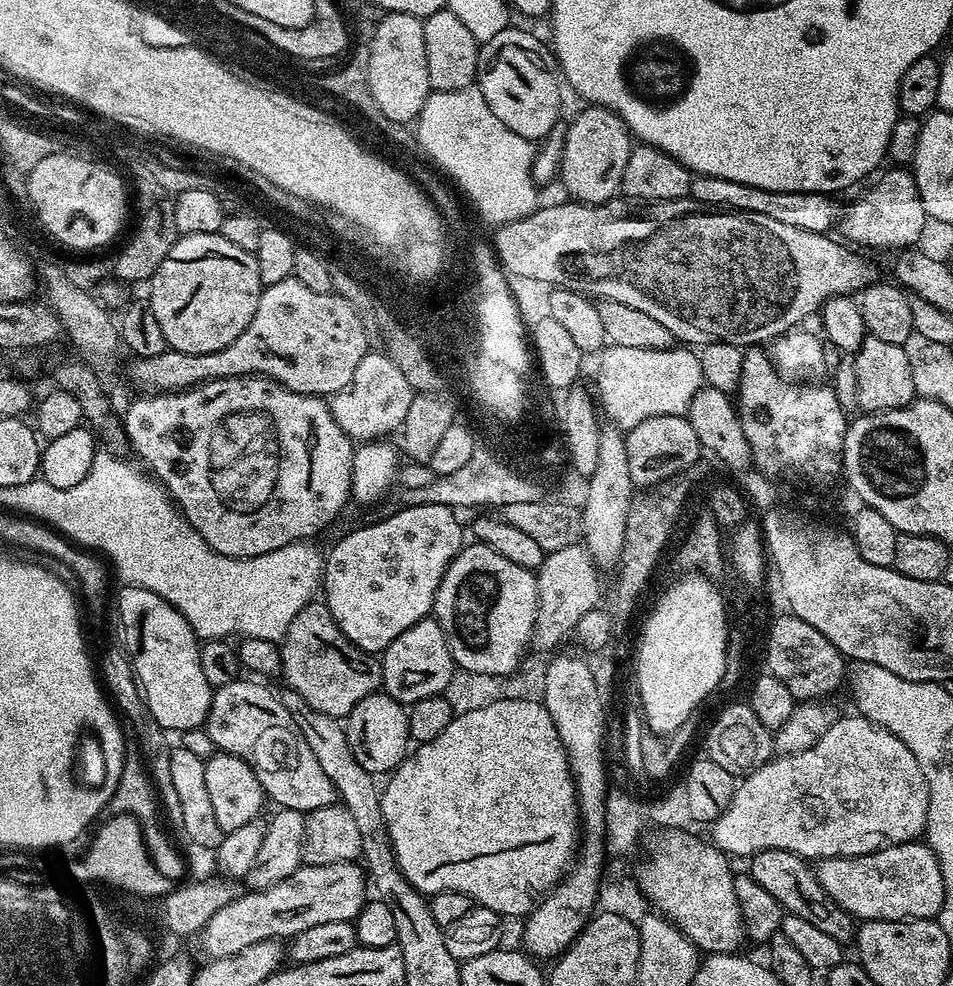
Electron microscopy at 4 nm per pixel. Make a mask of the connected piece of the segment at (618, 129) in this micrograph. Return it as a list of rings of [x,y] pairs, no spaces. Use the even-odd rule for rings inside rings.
[[[584,106],[584,109],[572,120],[572,125],[567,125],[564,133],[564,149],[560,163],[559,183],[564,183],[564,188],[569,192],[573,201],[582,204],[604,204],[613,199],[621,191],[622,170],[626,170],[626,162],[630,158],[634,147],[634,137],[628,127],[608,108]]]

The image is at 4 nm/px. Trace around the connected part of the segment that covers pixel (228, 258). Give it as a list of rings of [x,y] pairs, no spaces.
[[[219,232],[177,238],[170,254],[166,254],[162,266],[158,266],[153,274],[150,287],[152,289],[146,293],[146,299],[162,329],[165,345],[173,352],[186,354],[210,354],[230,346],[230,342],[234,342],[234,338],[250,326],[250,318],[254,318],[254,310],[258,310],[258,298],[262,291],[256,253],[226,242]]]

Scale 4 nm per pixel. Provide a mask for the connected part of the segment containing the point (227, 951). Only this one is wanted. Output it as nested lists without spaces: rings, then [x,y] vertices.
[[[334,862],[330,866],[304,864],[284,881],[266,889],[245,891],[222,906],[199,933],[200,948],[208,960],[226,958],[254,946],[254,942],[293,938],[324,922],[355,921],[366,903],[366,872],[356,862]]]

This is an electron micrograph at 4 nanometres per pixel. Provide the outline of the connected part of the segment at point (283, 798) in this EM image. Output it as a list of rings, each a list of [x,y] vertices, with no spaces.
[[[241,678],[213,691],[206,721],[206,731],[210,734],[213,749],[241,756],[250,766],[250,770],[254,770],[265,797],[271,803],[273,800],[281,809],[289,808],[307,814],[319,808],[333,807],[338,800],[335,786],[330,782],[330,778],[326,778],[326,770],[318,766],[318,758],[314,758],[314,750],[306,746],[306,738],[302,733],[291,723],[283,724],[280,721],[289,719],[286,706],[282,706],[279,695],[275,691],[271,692],[264,684],[267,683]]]

